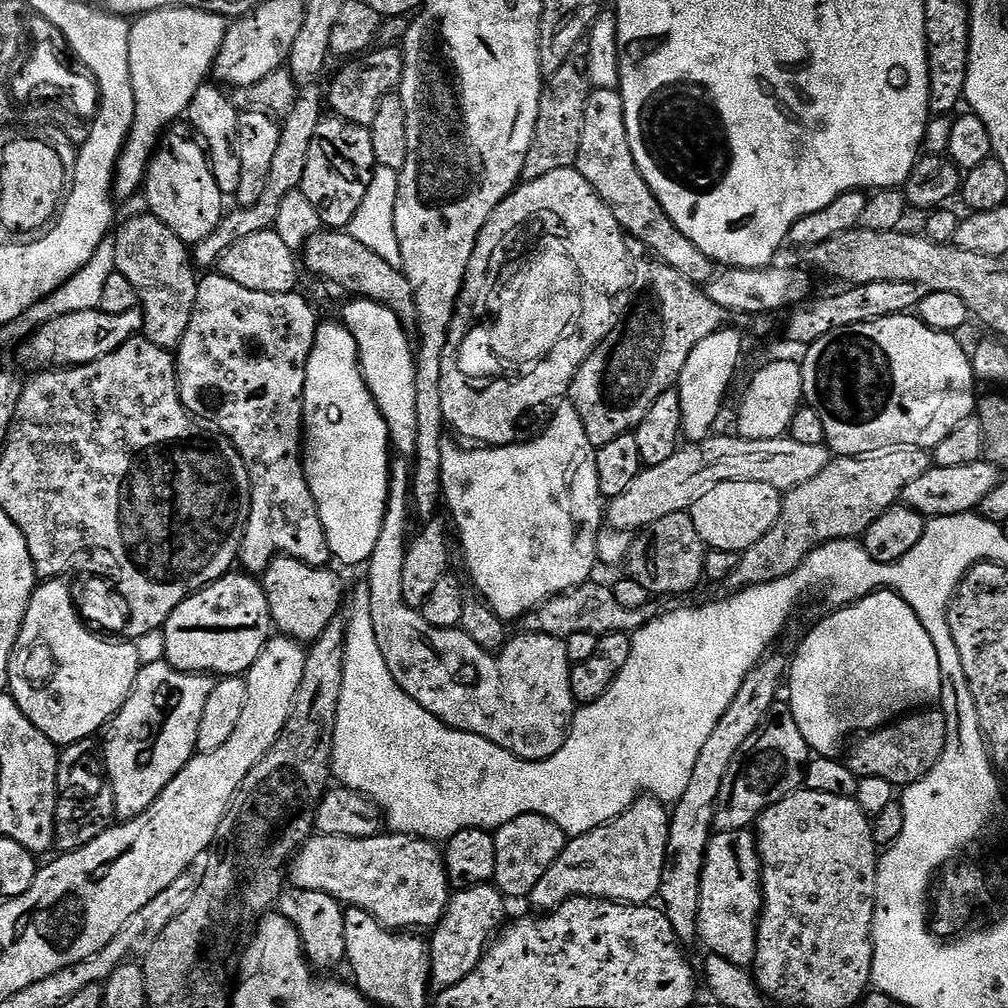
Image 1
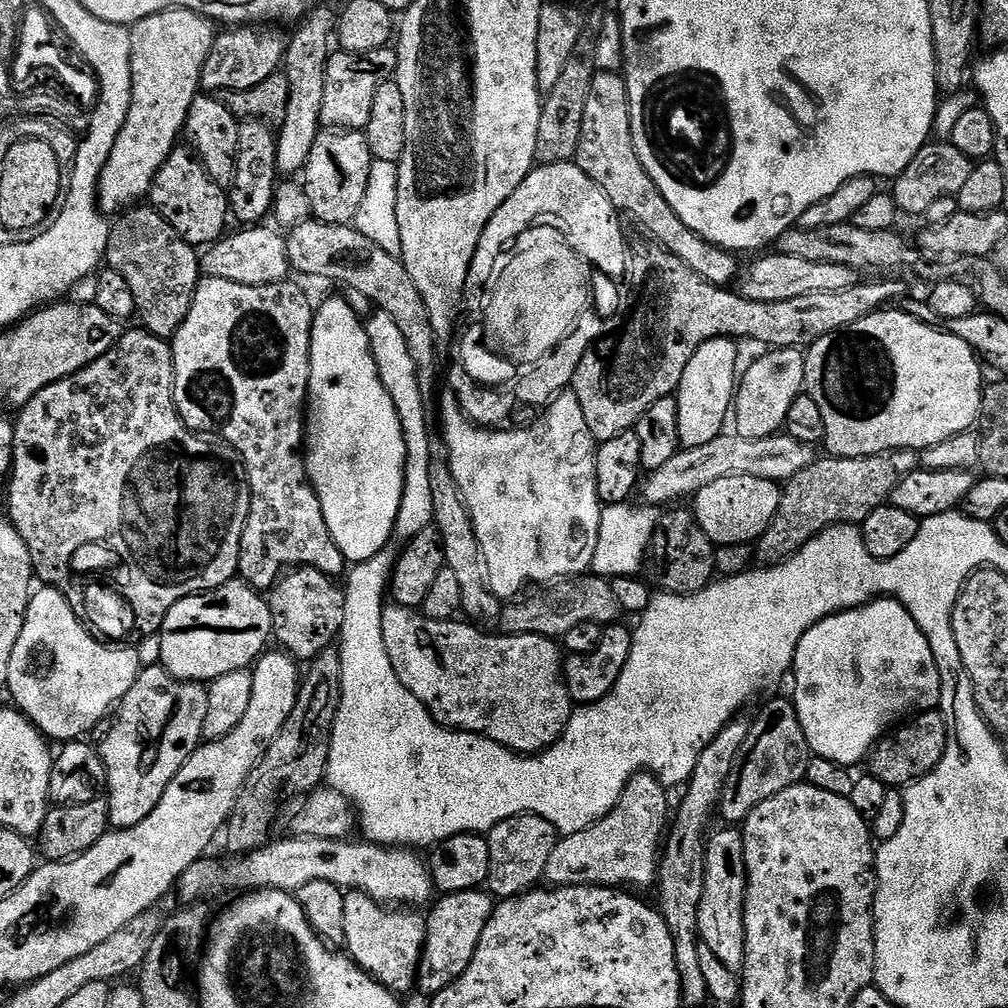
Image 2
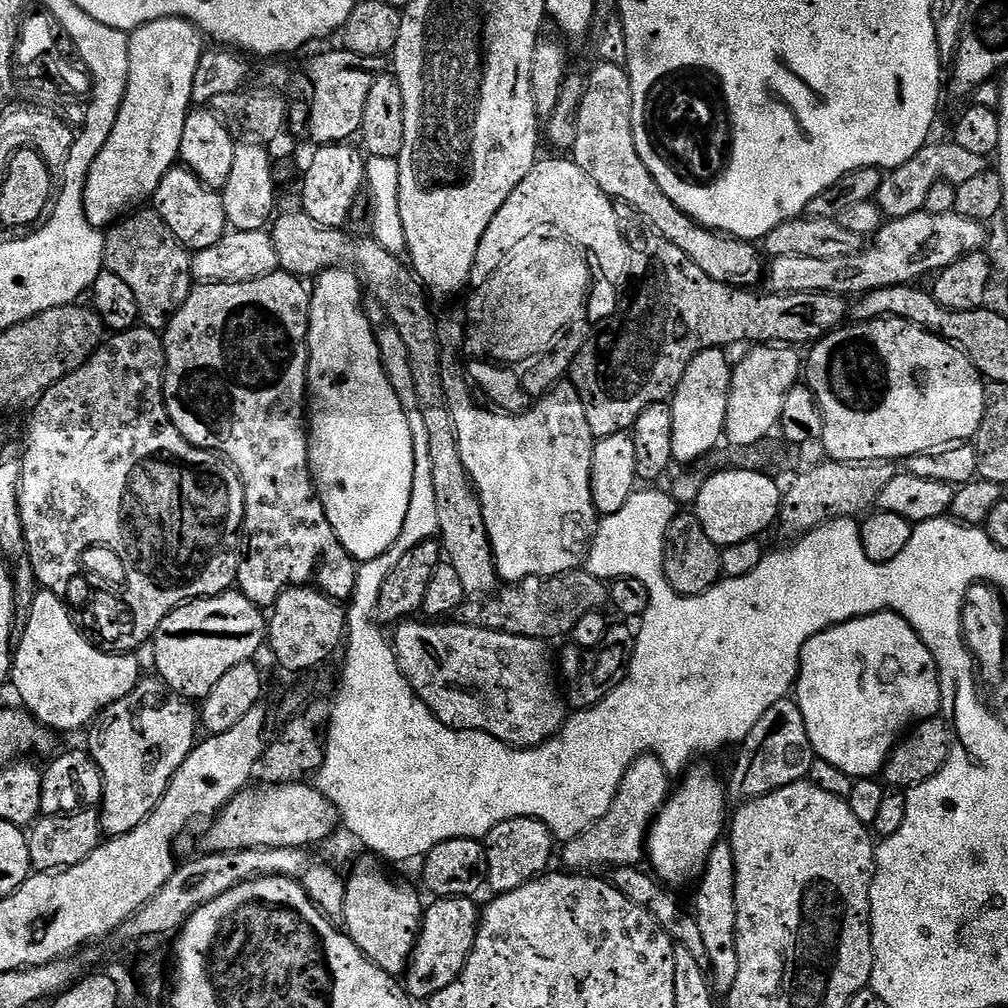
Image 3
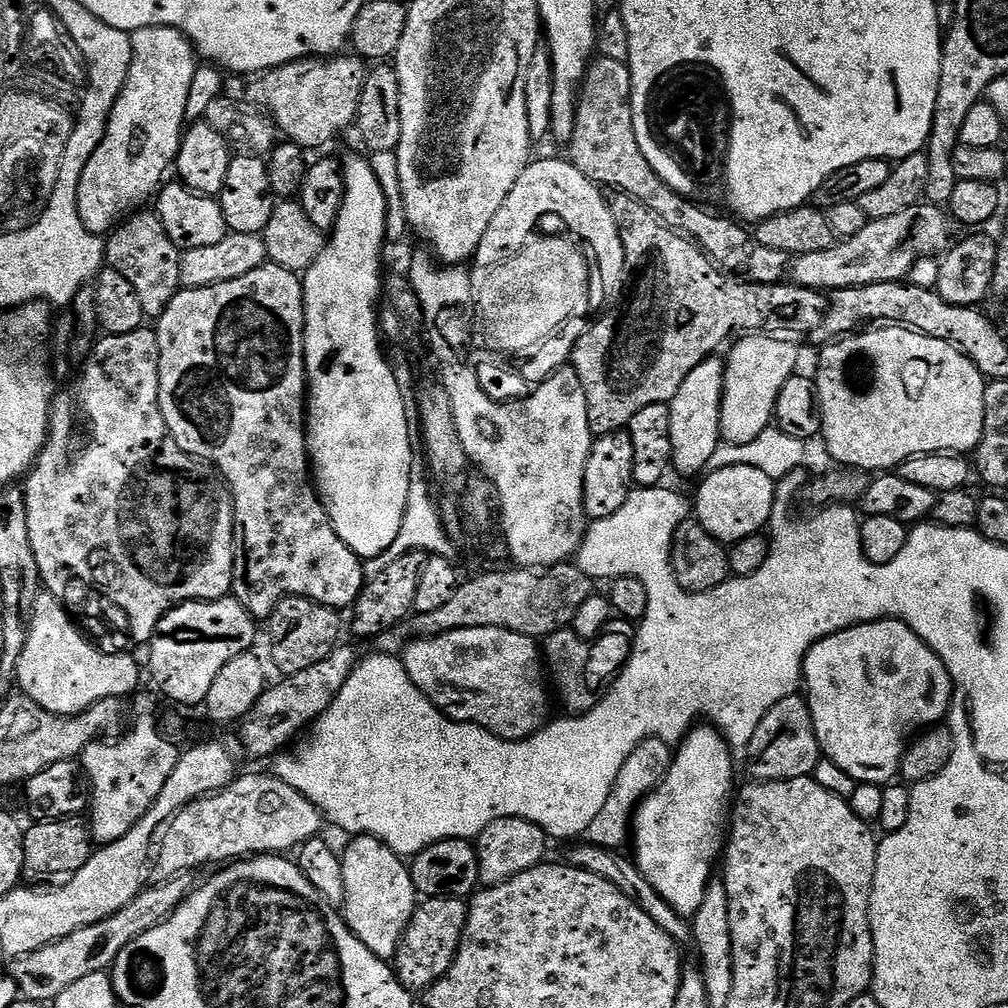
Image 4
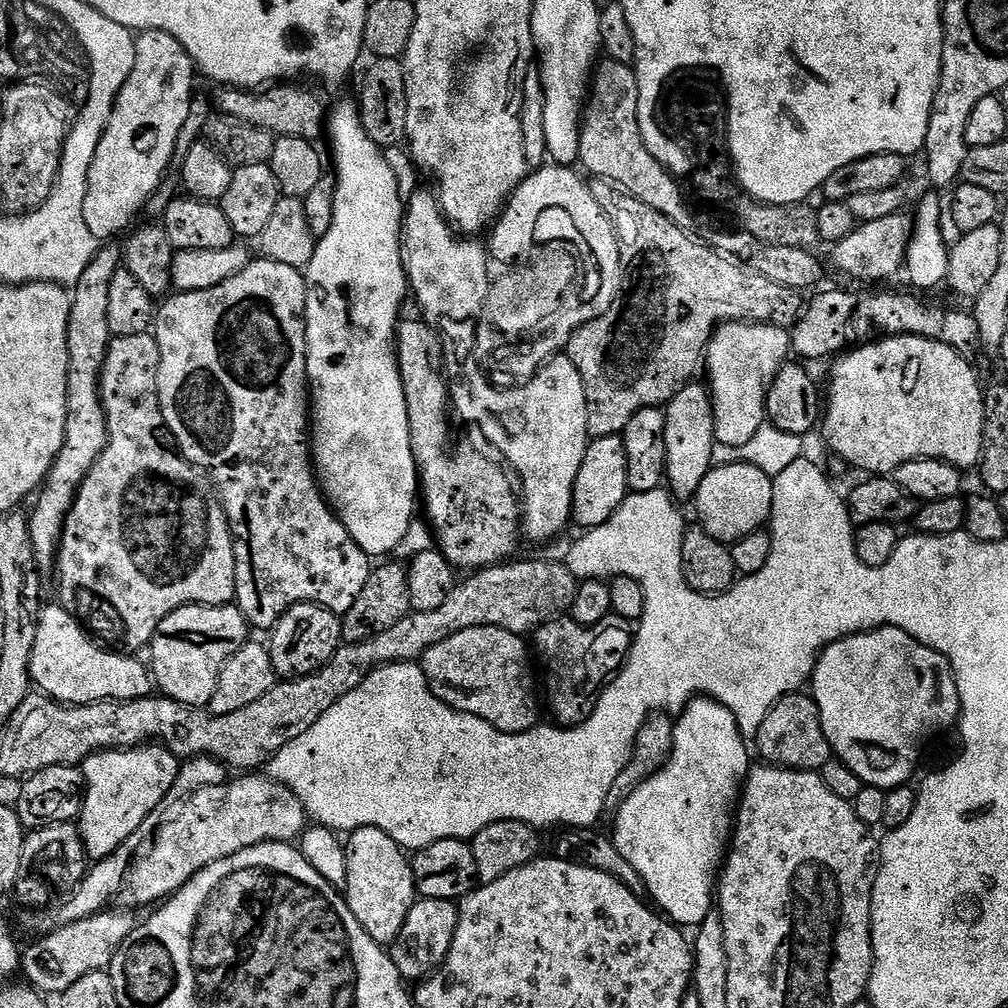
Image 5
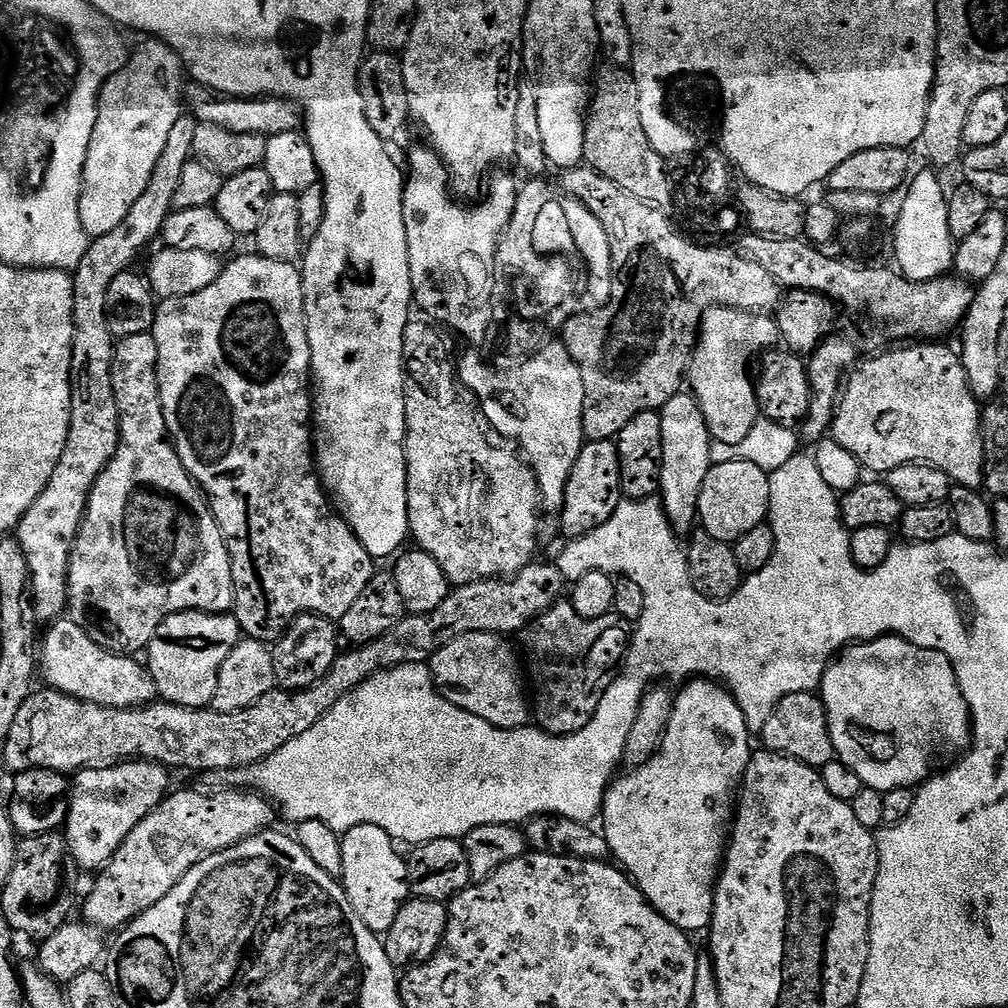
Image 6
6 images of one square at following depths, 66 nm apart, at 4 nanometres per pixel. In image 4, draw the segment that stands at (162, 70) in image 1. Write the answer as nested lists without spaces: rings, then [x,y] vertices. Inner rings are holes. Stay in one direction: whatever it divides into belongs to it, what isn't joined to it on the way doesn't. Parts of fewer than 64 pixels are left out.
[[[139,28],[131,33],[131,37],[132,61],[128,80],[114,102],[108,129],[101,145],[94,151],[90,162],[86,162],[80,175],[80,210],[84,214],[92,212],[90,230],[101,238],[107,237],[117,224],[124,223],[133,212],[143,209],[147,205],[144,203],[148,199],[149,203],[165,183],[164,175],[175,165],[180,138],[186,131],[186,98],[190,98],[190,82],[194,82],[194,74],[198,67],[197,53],[191,42],[177,28]]]

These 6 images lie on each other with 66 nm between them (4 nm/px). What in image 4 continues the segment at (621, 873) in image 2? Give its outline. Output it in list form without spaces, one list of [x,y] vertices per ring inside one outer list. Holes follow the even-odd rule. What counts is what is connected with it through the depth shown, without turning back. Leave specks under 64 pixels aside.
[[[653,738],[645,740],[626,758],[622,770],[618,770],[618,778],[614,778],[614,786],[610,790],[610,798],[602,810],[598,810],[598,818],[584,831],[583,839],[589,844],[596,844],[599,848],[613,850],[623,849],[623,844],[629,843],[634,832],[634,817],[641,802],[645,800],[656,787],[663,782],[666,774],[672,768],[674,759],[673,749],[665,740]]]

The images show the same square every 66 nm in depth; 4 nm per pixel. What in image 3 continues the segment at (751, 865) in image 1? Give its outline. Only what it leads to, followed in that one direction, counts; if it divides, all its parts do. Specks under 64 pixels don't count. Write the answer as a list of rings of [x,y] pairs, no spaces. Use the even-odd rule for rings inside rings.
[[[721,842],[714,846],[708,856],[702,875],[699,877],[700,889],[696,892],[696,908],[694,915],[698,922],[698,930],[702,930],[702,943],[706,945],[706,954],[712,967],[710,979],[715,991],[727,994],[734,986],[734,978],[738,978],[738,942],[736,941],[736,871],[734,870],[734,854],[732,845]]]

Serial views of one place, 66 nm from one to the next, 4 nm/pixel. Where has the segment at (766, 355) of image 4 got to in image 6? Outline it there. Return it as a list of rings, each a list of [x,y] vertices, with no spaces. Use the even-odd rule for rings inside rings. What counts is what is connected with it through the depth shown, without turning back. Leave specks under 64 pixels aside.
[[[709,308],[700,323],[700,339],[692,355],[692,367],[686,377],[691,395],[696,397],[698,406],[706,418],[708,433],[713,441],[730,444],[741,443],[756,421],[761,419],[760,407],[756,401],[756,386],[753,373],[748,373],[748,363],[755,361],[765,350],[772,350],[781,343],[780,328],[771,315],[759,312],[743,312],[740,308]]]

